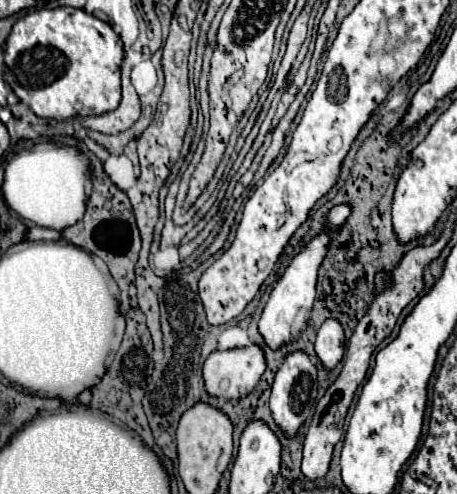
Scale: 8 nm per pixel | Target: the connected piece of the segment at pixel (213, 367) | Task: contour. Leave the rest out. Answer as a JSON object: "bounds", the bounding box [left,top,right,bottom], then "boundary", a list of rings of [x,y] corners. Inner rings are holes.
{"bounds":[203,344,265,402],"boundary":[[[257,344],[247,348],[235,348],[219,352],[215,350],[203,364],[203,378],[205,378],[205,390],[209,396],[223,398],[229,402],[237,402],[239,398],[251,394],[259,382],[259,378],[265,372],[265,358]]]}

